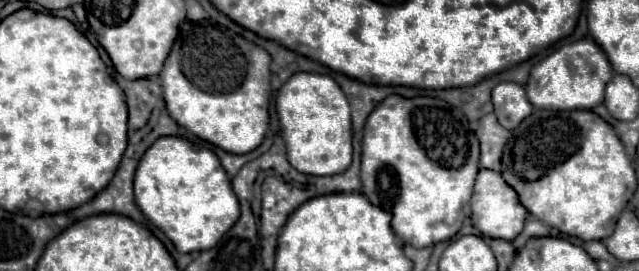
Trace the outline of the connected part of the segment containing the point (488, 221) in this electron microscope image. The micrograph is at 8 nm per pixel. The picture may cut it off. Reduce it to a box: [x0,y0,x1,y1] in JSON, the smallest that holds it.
[471,169,527,241]

